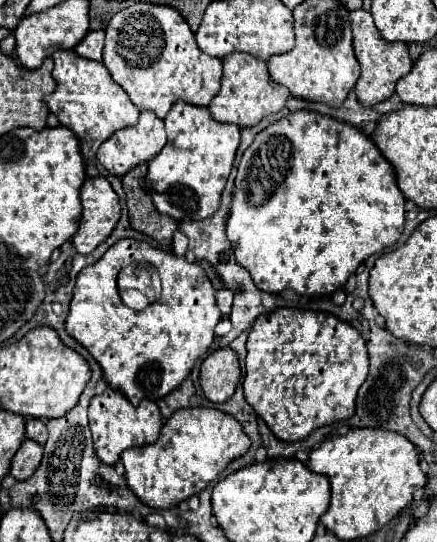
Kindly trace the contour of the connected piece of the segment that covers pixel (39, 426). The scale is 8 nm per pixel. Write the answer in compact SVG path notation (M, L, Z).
M27 419L25 423L25 435L31 441L37 441L39 445L43 445L47 441L47 427L43 419Z

